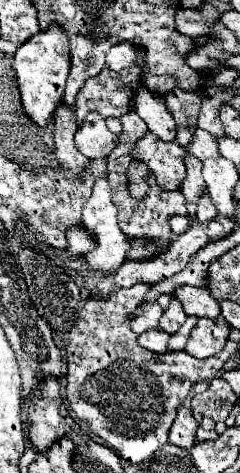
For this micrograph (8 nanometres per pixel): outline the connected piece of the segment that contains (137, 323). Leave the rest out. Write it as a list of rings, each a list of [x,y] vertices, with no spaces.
[[[144,302],[140,306],[140,314],[136,318],[130,320],[130,328],[136,332],[136,334],[142,334],[154,326],[158,326],[158,320],[162,316],[162,308],[158,308],[158,302]]]

